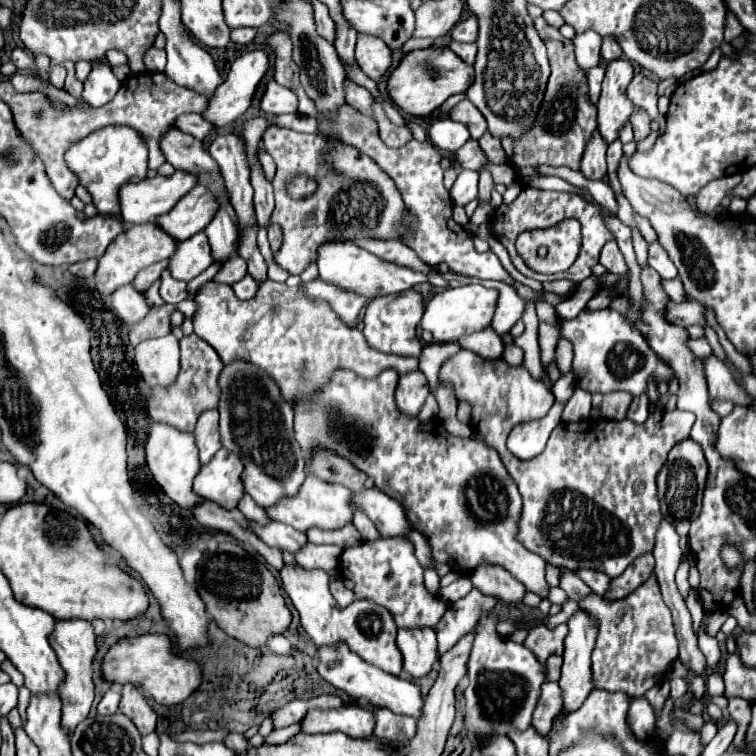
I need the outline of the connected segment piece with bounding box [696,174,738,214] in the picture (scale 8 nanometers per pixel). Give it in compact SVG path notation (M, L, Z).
M738 174L722 176L709 182L696 194L696 208L702 214L712 214L716 206L722 202L724 196L732 192L732 188L738 185Z

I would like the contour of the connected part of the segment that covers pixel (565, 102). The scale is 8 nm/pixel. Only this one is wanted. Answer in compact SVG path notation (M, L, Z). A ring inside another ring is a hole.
M536 18L534 24L540 38L544 40L548 48L548 60L550 60L552 72L546 84L546 92L544 92L534 128L530 128L520 138L502 136L502 148L506 152L508 164L516 168L518 180L540 176L536 172L536 166L568 166L570 170L580 170L582 154L586 150L588 140L592 138L596 130L596 106L590 102L590 96L588 96L586 74L576 64L572 40L564 38L560 30L552 28L544 18Z

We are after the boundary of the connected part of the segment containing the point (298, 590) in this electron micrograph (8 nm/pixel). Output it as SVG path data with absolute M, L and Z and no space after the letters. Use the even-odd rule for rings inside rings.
M284 566L280 578L294 608L300 614L302 626L306 626L306 632L310 634L316 648L336 646L338 642L344 642L364 662L394 676L402 674L402 654L396 646L398 626L388 610L376 606L370 600L354 600L350 606L340 608L328 590L330 576L324 570L304 570L304 568Z

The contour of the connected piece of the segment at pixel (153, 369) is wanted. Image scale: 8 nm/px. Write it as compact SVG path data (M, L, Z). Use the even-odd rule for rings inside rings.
M168 334L140 342L134 350L134 366L150 388L172 386L180 372L178 340Z

